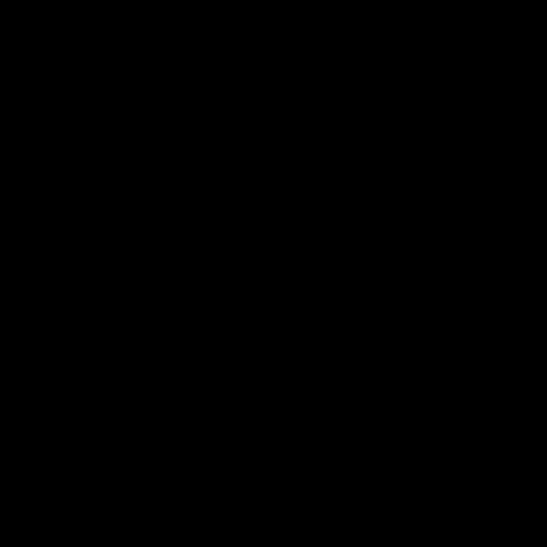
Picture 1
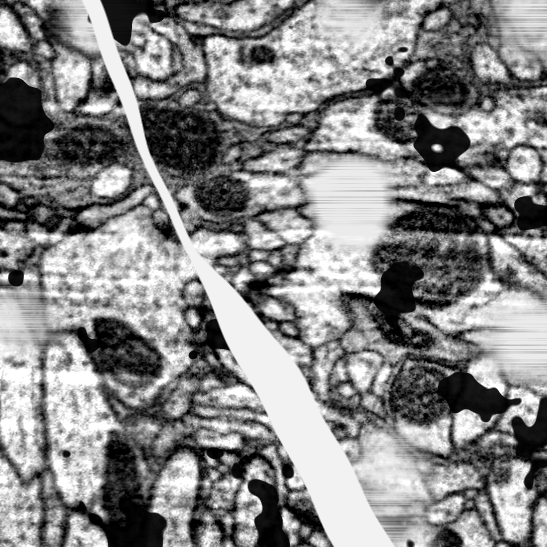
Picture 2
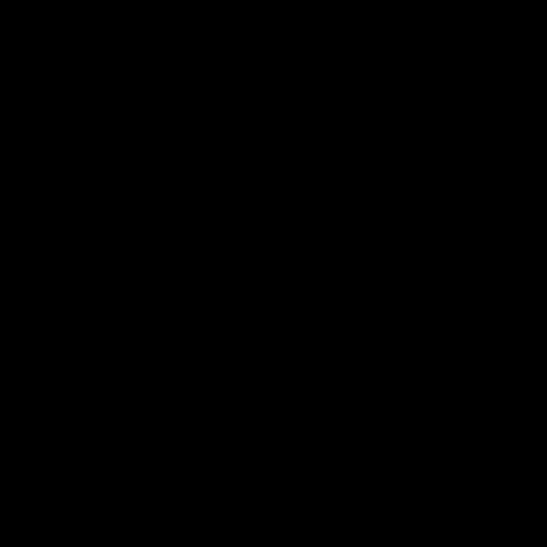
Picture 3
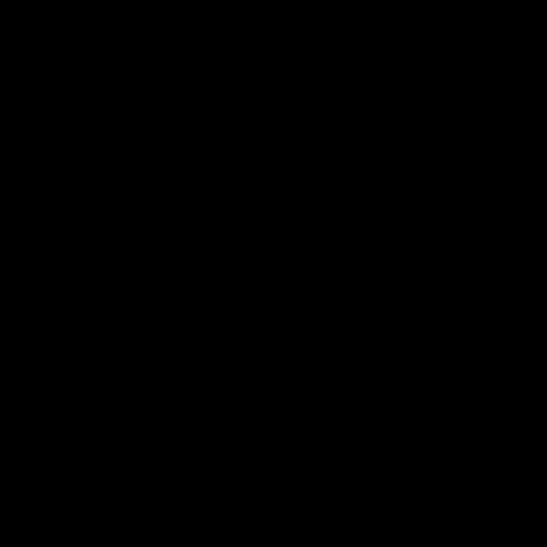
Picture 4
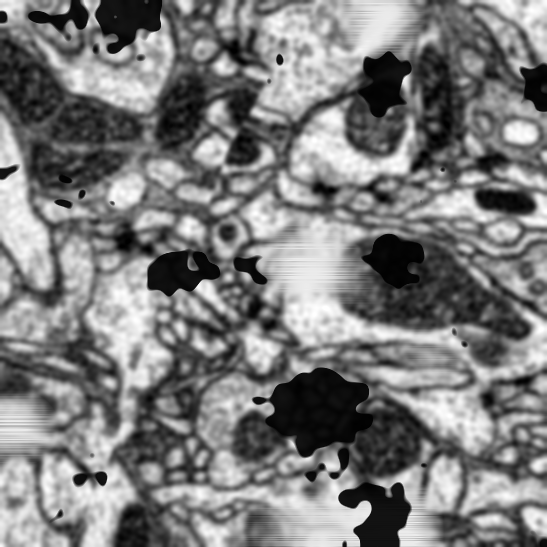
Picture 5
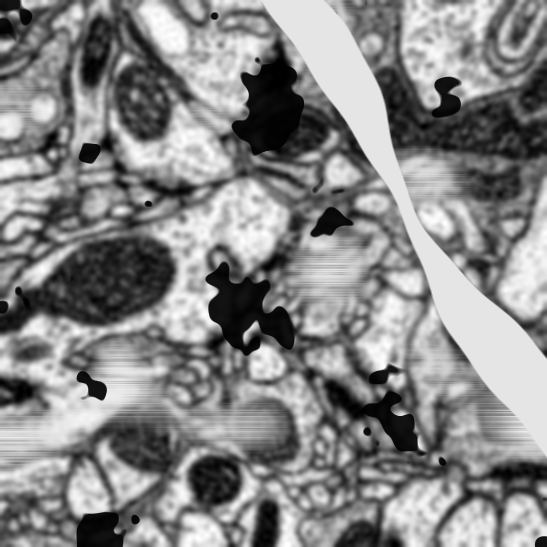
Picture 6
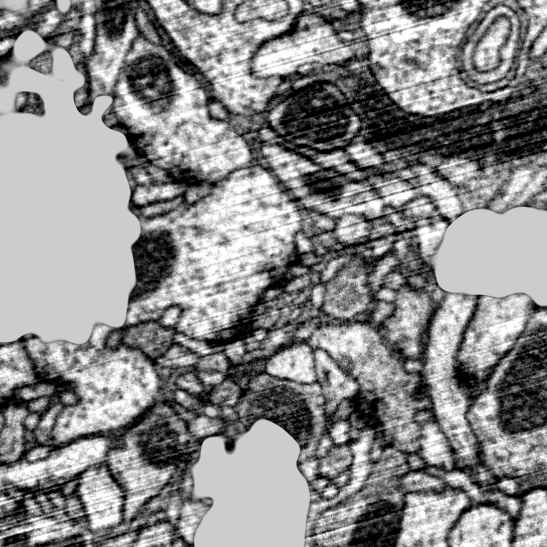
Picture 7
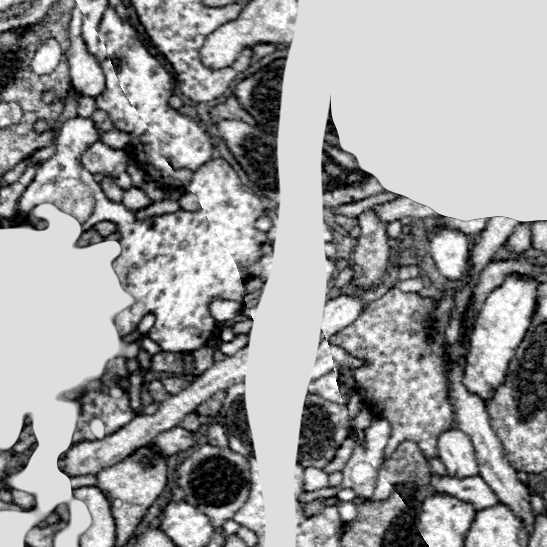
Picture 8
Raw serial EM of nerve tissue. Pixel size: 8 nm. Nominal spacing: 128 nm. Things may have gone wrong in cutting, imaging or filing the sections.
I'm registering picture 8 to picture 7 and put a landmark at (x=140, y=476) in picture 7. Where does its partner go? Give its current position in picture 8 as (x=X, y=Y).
(x=129, y=486)

